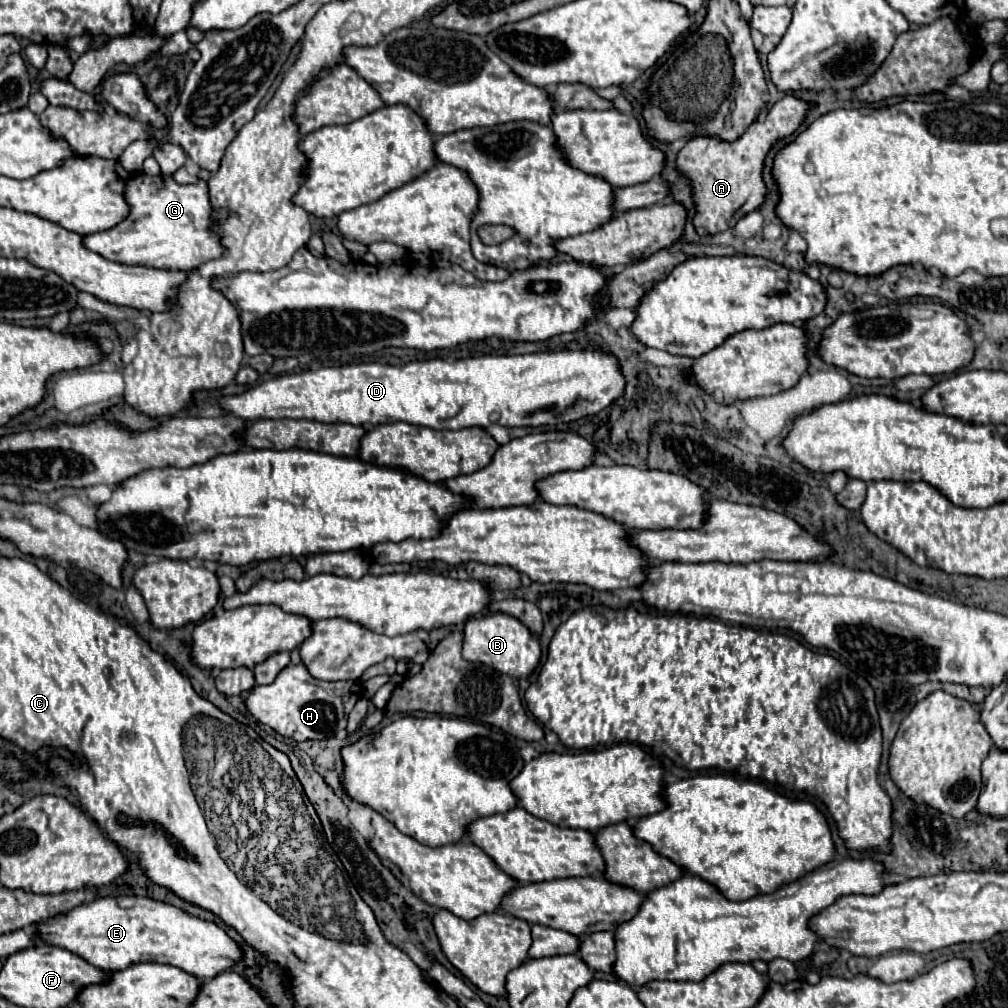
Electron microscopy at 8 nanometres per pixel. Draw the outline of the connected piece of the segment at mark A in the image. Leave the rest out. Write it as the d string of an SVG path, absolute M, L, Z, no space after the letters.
M785 95L771 107L763 123L755 121L737 141L727 143L717 137L695 137L677 153L675 167L691 181L691 197L695 203L693 225L699 235L729 231L741 217L755 211L763 203L767 195L767 187L761 179L763 159L777 139L791 135L801 125L807 109L809 105L805 101Z

